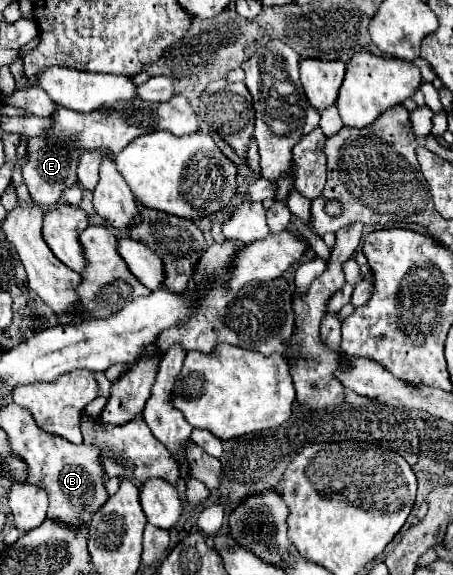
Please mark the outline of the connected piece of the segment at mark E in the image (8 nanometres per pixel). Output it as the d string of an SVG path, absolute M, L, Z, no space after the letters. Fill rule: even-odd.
M184 95L174 97L174 101L166 101L162 105L154 105L150 101L118 101L118 105L110 105L106 109L100 109L96 113L76 113L66 107L58 105L58 111L52 117L54 121L54 137L42 137L28 141L30 159L22 167L24 183L40 207L52 207L64 189L76 185L76 167L80 161L80 153L88 149L110 149L114 155L122 151L130 141L134 141L140 135L166 129L178 137L190 135L198 131L198 119L194 109L190 107L190 101Z

